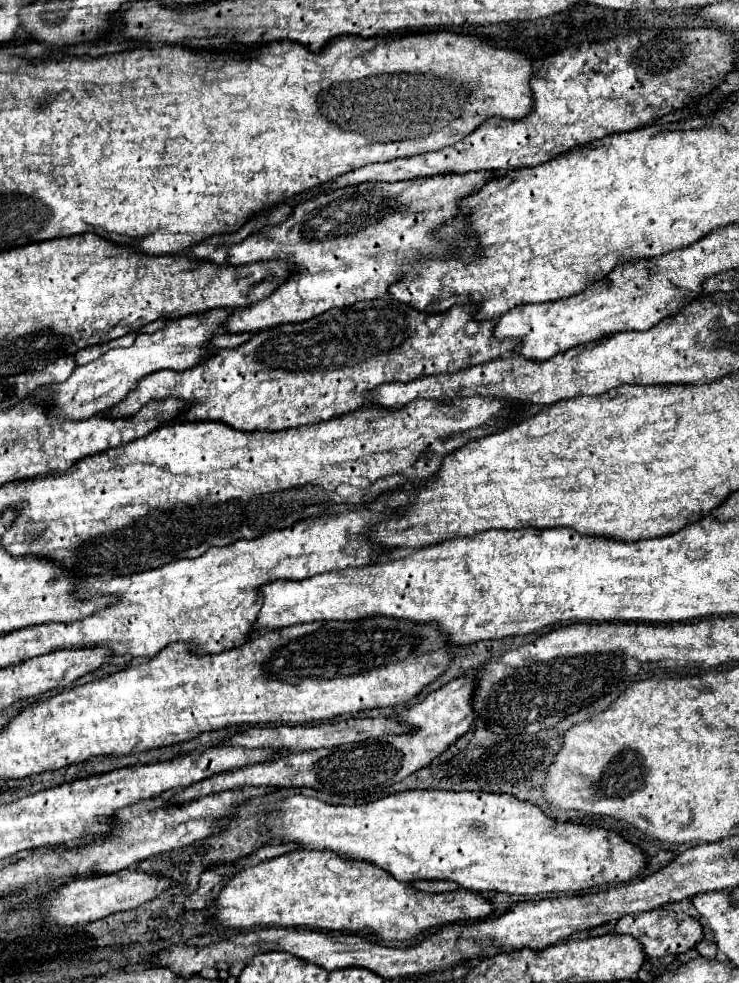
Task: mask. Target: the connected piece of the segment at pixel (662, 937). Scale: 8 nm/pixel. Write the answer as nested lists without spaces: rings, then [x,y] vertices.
[[[654,909],[654,911],[648,911],[648,913],[640,913],[638,917],[626,915],[626,919],[622,917],[620,921],[616,921],[616,931],[636,937],[642,943],[644,953],[648,957],[656,957],[656,959],[660,959],[668,953],[670,955],[686,953],[688,949],[694,949],[696,943],[702,941],[702,927],[696,919],[688,917],[686,913],[674,913],[674,911],[664,911],[664,909]]]

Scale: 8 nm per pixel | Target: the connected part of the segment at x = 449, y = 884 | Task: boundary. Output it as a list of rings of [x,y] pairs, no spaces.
[[[414,881],[412,883],[414,887],[418,887],[420,891],[426,891],[426,893],[442,893],[442,891],[454,891],[458,889],[460,885],[454,883],[454,881]]]

